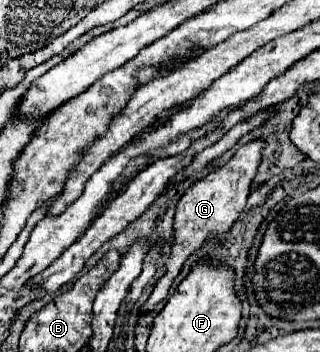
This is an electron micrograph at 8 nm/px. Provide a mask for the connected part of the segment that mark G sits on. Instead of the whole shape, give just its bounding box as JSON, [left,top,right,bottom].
[141,139,267,311]

